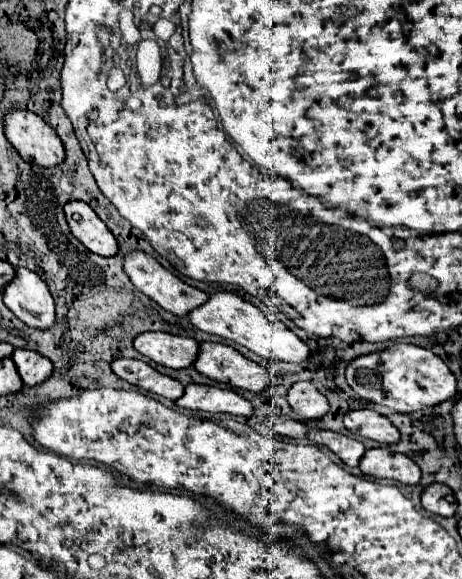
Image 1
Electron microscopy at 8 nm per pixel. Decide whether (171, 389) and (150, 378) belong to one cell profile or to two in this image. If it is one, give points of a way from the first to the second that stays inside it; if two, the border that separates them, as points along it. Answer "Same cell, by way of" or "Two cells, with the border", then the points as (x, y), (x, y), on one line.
Same cell, by way of (162, 381)

